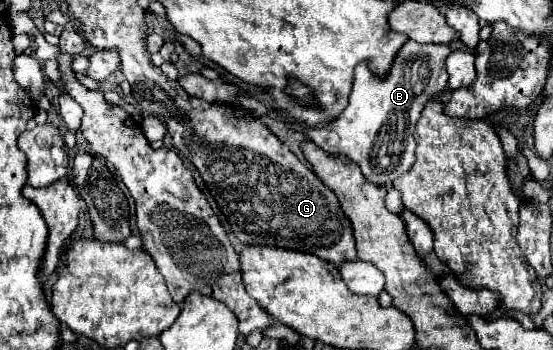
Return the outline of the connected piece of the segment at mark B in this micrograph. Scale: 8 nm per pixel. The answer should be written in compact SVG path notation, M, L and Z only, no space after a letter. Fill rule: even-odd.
M408 41L400 55L396 55L390 75L380 79L368 71L368 65L360 63L354 69L352 93L348 107L340 117L322 127L310 127L306 133L310 139L330 155L346 157L362 169L362 175L376 185L392 185L396 177L406 173L416 161L414 125L430 99L438 99L448 89L446 57L448 45L420 45ZM390 147L390 155L388 149Z

